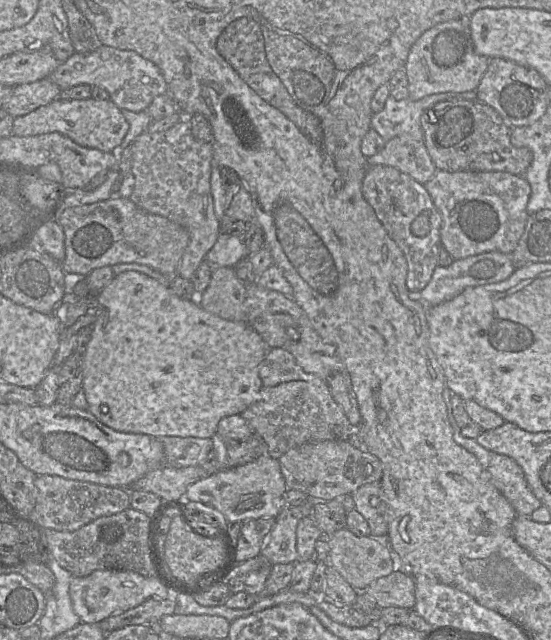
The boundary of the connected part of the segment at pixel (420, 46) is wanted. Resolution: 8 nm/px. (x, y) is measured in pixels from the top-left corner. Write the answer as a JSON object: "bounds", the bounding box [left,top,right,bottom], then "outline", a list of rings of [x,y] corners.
{"bounds":[405,19,490,100],"outline":[[[469,19],[439,23],[425,31],[412,45],[405,64],[411,100],[437,93],[464,93],[476,90],[487,71],[490,58],[476,53]]]}

